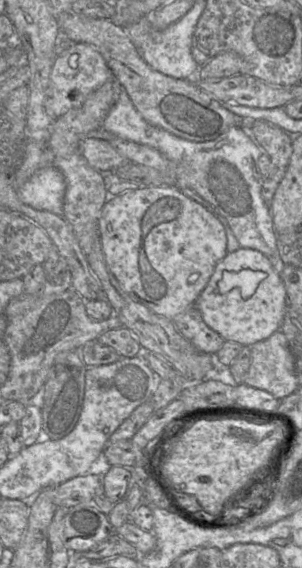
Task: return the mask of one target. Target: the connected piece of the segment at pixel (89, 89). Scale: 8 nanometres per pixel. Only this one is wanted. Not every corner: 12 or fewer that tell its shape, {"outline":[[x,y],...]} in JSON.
{"outline":[[93,46],[55,58],[45,99],[56,119],[116,79]]}

